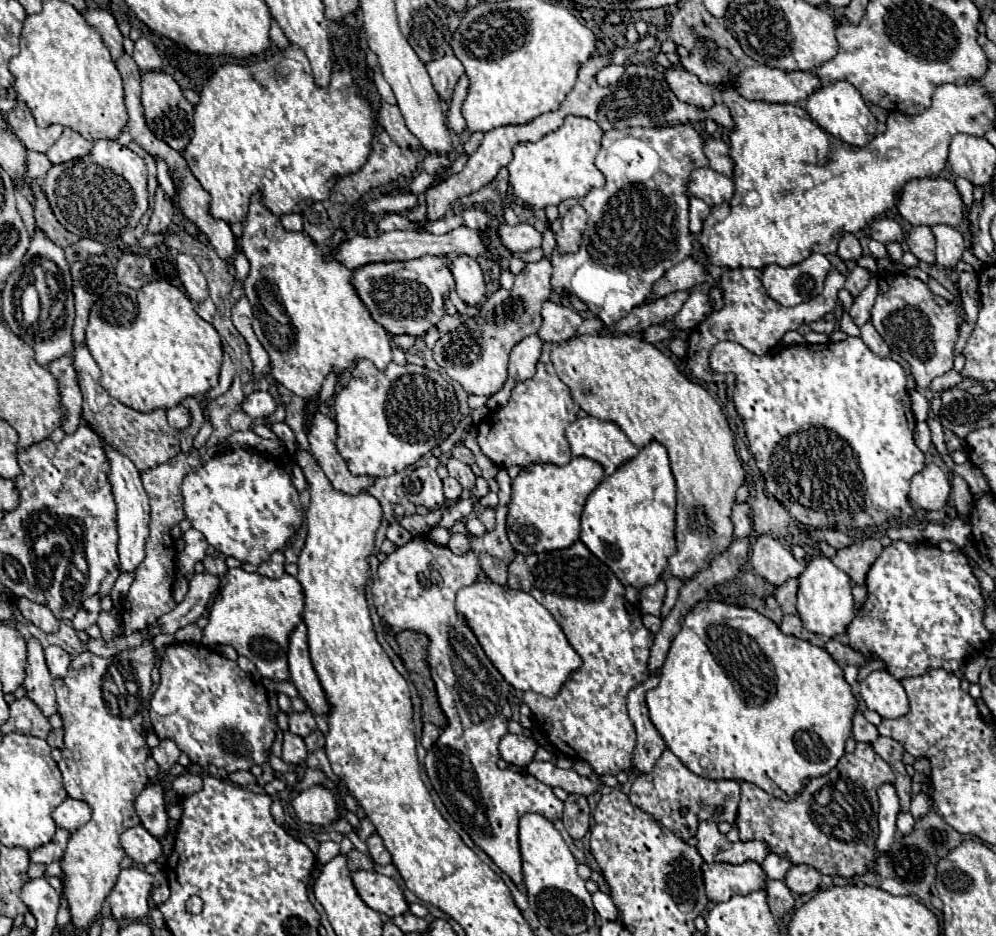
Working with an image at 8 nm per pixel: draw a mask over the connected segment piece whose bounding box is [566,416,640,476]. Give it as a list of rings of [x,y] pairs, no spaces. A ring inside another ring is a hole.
[[[586,416],[566,428],[566,440],[572,456],[584,456],[598,462],[606,476],[612,476],[622,464],[632,460],[640,450],[612,422]]]

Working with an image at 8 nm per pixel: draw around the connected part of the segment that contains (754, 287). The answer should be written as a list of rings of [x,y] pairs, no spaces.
[[[740,268],[740,270],[726,270],[720,278],[720,288],[724,294],[724,308],[720,312],[712,312],[710,316],[706,316],[706,320],[688,336],[688,356],[686,356],[686,368],[692,376],[696,376],[702,382],[714,382],[716,376],[710,372],[708,368],[708,352],[710,348],[720,342],[720,340],[732,340],[742,344],[744,348],[748,348],[750,352],[762,356],[768,350],[772,350],[782,336],[788,330],[796,330],[800,324],[810,324],[816,320],[822,320],[824,314],[834,312],[838,306],[838,290],[844,286],[846,276],[840,272],[830,272],[824,284],[824,292],[820,296],[816,296],[810,302],[802,302],[798,306],[786,308],[778,302],[774,302],[762,282],[760,282],[760,270],[754,268]]]

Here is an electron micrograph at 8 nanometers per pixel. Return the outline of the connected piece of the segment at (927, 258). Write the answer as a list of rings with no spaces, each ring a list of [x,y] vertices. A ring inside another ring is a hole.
[[[914,226],[908,236],[906,236],[906,244],[910,248],[910,252],[922,260],[922,262],[928,262],[932,264],[936,258],[934,258],[934,234],[930,230],[930,226]]]

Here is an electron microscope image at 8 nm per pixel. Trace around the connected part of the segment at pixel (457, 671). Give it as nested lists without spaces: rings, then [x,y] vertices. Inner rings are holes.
[[[418,536],[408,544],[396,548],[380,566],[372,582],[374,606],[382,620],[390,624],[390,634],[396,636],[402,630],[412,629],[424,632],[430,638],[428,648],[428,664],[430,674],[436,684],[436,694],[440,708],[446,716],[446,728],[442,736],[434,742],[434,746],[426,754],[426,772],[434,790],[438,792],[442,804],[448,808],[450,816],[468,832],[472,842],[484,850],[492,862],[510,876],[512,882],[522,884],[522,856],[518,848],[518,818],[526,812],[538,812],[546,816],[550,822],[562,816],[564,804],[554,796],[552,788],[542,784],[530,774],[520,774],[514,770],[498,768],[498,742],[508,732],[506,724],[510,720],[510,704],[508,704],[508,684],[498,674],[488,658],[478,658],[480,644],[474,640],[472,630],[462,622],[462,618],[454,610],[456,592],[464,586],[470,586],[478,578],[478,558],[472,550],[458,556],[452,554],[444,546],[436,546],[430,538]]]

